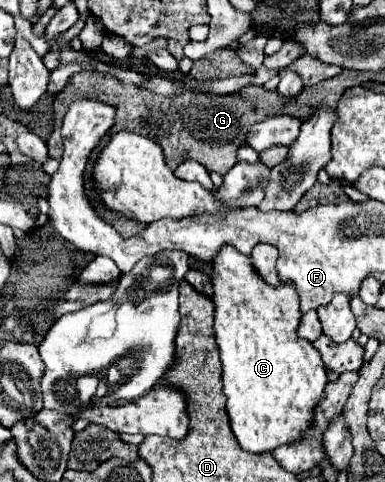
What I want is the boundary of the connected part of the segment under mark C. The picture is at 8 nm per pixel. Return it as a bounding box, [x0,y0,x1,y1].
[211,245,327,453]

